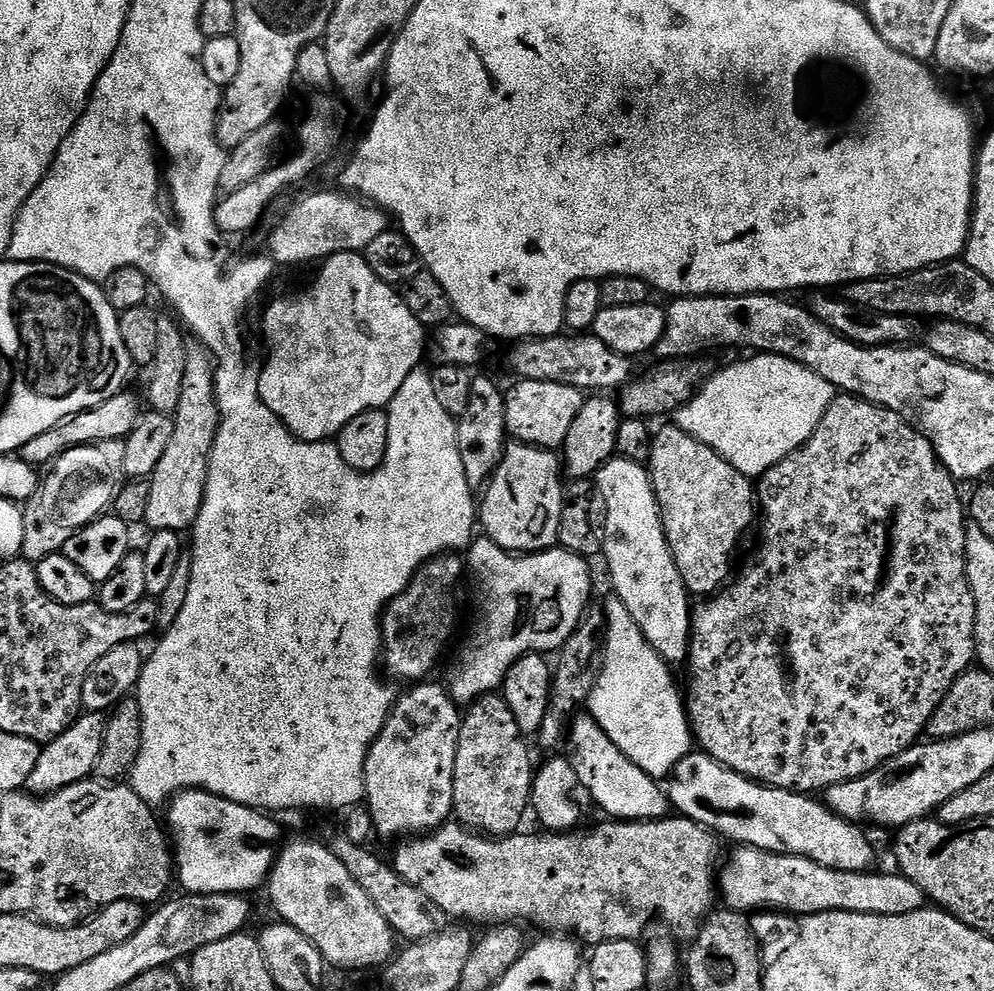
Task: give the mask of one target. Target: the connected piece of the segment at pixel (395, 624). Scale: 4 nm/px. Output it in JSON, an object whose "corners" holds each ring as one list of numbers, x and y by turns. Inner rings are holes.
{"corners":[[445,553,426,560,408,583,408,588,385,607,380,618,382,668,393,676,393,681,420,682,431,677,428,675,451,638,456,622,454,592,464,574,463,559,458,557]]}

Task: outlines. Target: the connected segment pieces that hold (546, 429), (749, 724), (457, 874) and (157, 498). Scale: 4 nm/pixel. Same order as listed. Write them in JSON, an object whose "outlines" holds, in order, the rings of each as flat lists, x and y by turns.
{"outlines":[[[517,379,515,383,512,389,507,389,504,397,505,433,517,444,529,444,549,450,563,449,566,434,570,434,570,426,574,424,578,410,582,410,584,405,585,393,574,386,562,386,558,382]],[[847,394,837,395,836,399,830,402,826,414,822,414,822,422,814,430,814,434,798,450,794,450,782,462,778,462,770,470,766,470,764,475,758,480,758,508,762,513,760,524,760,549,756,552,752,564,744,568,744,573,740,577,737,575,723,590,715,593,707,602,700,602,695,605,692,614,692,629,690,631,690,665,692,664,692,693,686,696,686,711,688,723,692,730,695,743,699,751,714,758,723,768,734,770,738,774,748,776,752,780,759,780,762,784,767,784,774,788,789,788,792,792,803,792,805,794,820,794,830,786,841,784,847,780,856,780,860,776,870,774,878,766,882,766,890,758,902,754,906,749,921,739,922,733,928,725,928,720,934,710,946,698,950,686,961,674,969,671,973,667,976,654,976,639,974,638,974,618,976,617,976,607,972,591,966,578,966,568,964,566,964,551,966,550,966,504,960,501,960,492,957,481,952,479,943,462,936,456,935,450,930,446,930,442,921,432,916,432,898,414,894,414,885,408,879,408,876,404,871,404,868,400,862,400,859,396,849,396]],[[679,814,663,820,604,823,608,824,600,825,598,828,594,829,593,832,586,833,585,836,572,836,576,834,520,836,521,834,513,834,511,836,489,838,487,835,481,834,471,828,465,828,464,825,459,822,449,822,443,824,441,828,436,829,434,832,420,834,415,838,408,838,400,842,405,842,405,844,400,844,396,848,394,869,406,882,422,890,436,906,444,911,448,918,459,918,461,921,471,922,473,925,484,924,483,926,499,926,515,920,529,920,530,923,537,924,538,927,544,928,540,930,559,930,561,933,571,934,577,941,583,942,585,945,588,943,588,946,598,945,604,940,639,941,641,939,640,935,651,926,652,916,657,916,672,932,695,933,708,913,713,911,714,908,714,904,712,904,712,892,714,896,714,869,717,867,717,837,709,832,707,828,701,826,701,824,695,824,695,822,688,819,687,816,681,816]],[[203,347,188,349,182,394,172,421,174,435,170,438,170,447,148,480,150,502,146,506,144,524,150,526,152,532,183,533,191,529,204,505,208,463,220,429,220,407,216,401,216,361]]]}

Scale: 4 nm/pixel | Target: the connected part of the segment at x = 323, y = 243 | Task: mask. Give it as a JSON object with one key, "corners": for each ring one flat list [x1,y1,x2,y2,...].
{"corners":[[344,190,336,192,316,192,313,196,304,196,280,221,276,229,268,236,268,252,277,265,280,264,312,264,323,262,334,254,343,252,364,253,366,246,378,238,378,234,389,231,390,217,387,212,363,201,355,194,349,194]]}

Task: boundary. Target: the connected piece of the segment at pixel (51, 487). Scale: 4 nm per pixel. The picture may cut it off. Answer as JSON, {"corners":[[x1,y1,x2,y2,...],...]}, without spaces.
{"corners":[[107,440,106,442,98,442,97,444,87,444,86,446,78,446,77,448,71,448,70,450,66,450,62,455,58,457,57,460,47,469,46,475,43,477,40,491,38,495,35,497,34,505,36,504,36,509,33,510,32,516,27,517,26,520,26,531,24,534,24,547,22,549,23,559,30,561,38,561,42,558,46,558,50,554,54,554,55,552,61,551,64,547,64,543,67,542,68,539,71,538,72,533,77,532,79,528,85,528,88,524,92,524,96,520,100,519,101,516,105,515,111,509,111,506,114,501,118,498,118,494,120,493,120,488,123,484,126,483,126,477,124,474,124,467,122,466,122,462,124,461,124,457,126,455,126,446,124,445,123,440]]}

